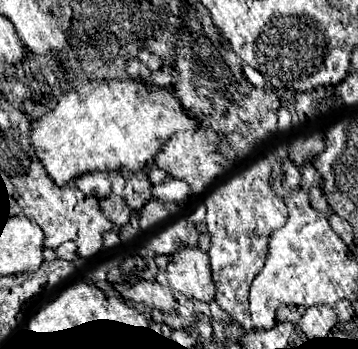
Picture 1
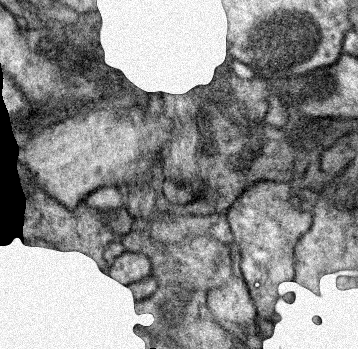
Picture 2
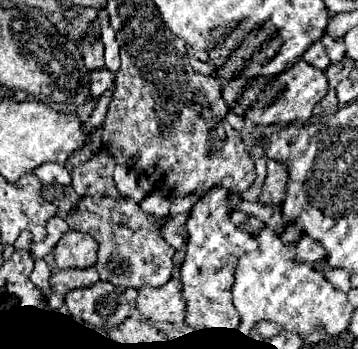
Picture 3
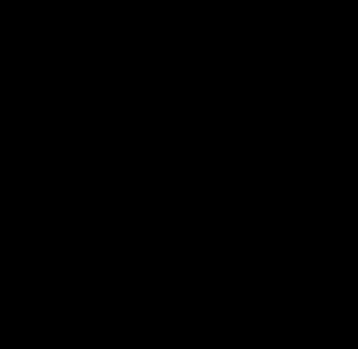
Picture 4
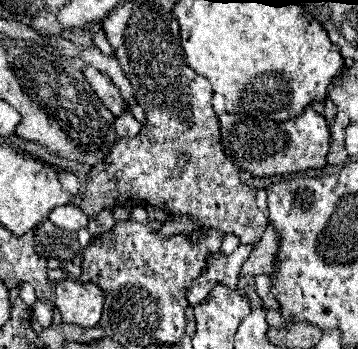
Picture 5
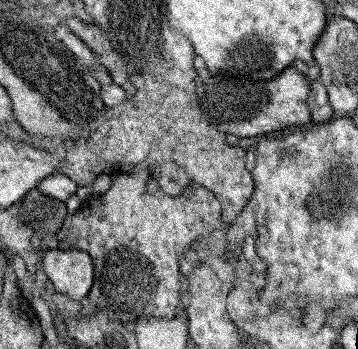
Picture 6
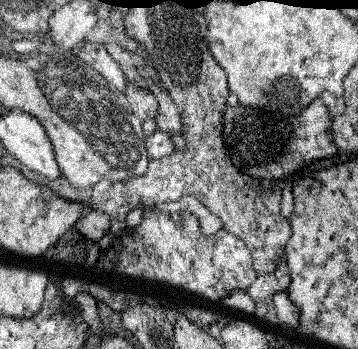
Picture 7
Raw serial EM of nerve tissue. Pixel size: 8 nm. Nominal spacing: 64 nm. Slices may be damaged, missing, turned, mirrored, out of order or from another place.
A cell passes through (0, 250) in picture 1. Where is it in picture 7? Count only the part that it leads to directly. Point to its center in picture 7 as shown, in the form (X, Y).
(18, 285)

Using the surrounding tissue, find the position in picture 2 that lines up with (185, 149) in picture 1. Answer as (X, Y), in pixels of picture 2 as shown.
(181, 158)

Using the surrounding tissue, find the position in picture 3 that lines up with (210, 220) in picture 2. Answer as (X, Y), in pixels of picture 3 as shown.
(161, 222)

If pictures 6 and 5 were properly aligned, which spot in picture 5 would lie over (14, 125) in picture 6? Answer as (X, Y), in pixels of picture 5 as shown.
(29, 154)

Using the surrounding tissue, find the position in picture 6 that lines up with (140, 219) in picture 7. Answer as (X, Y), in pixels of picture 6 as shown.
(107, 184)

